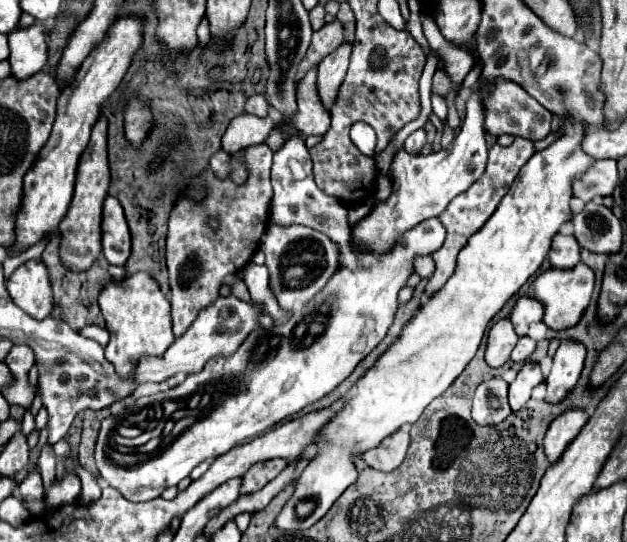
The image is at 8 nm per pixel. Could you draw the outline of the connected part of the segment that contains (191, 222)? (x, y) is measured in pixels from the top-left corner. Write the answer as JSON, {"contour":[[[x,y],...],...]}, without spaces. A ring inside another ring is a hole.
{"contour":[[[253,145],[245,149],[245,165],[249,179],[245,185],[235,185],[229,179],[213,177],[211,169],[201,173],[201,179],[207,183],[207,197],[203,203],[193,203],[189,199],[179,199],[169,217],[169,235],[167,235],[167,267],[171,283],[171,313],[173,313],[173,333],[181,337],[185,329],[195,321],[197,313],[215,301],[219,295],[221,279],[229,273],[239,273],[251,255],[259,247],[259,239],[267,229],[267,209],[271,201],[271,159],[273,151],[265,145]],[[215,217],[219,229],[213,231],[207,221]]]}

